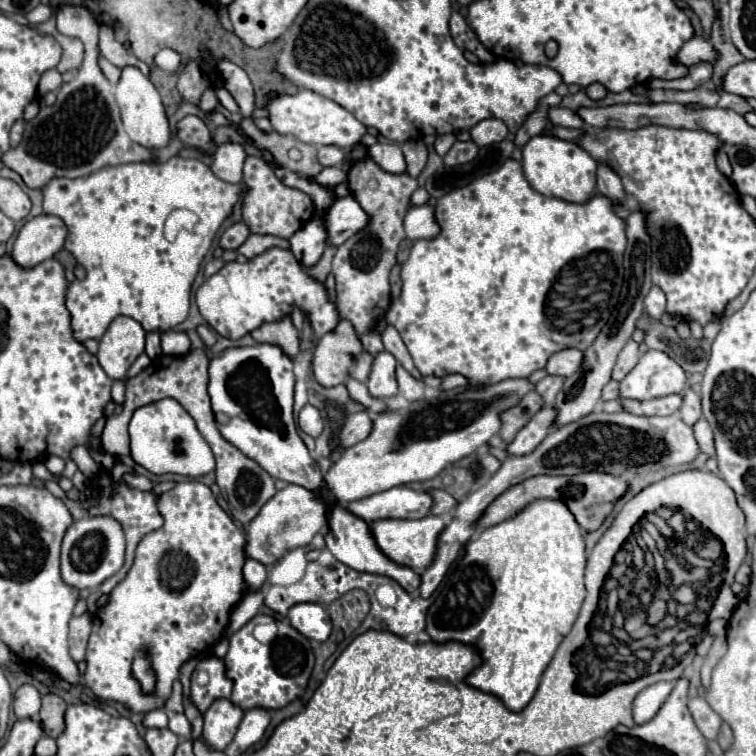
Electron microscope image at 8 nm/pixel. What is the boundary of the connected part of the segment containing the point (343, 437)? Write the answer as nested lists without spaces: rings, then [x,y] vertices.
[[[368,411],[354,413],[346,419],[346,423],[340,431],[340,443],[344,447],[352,447],[358,441],[364,441],[364,437],[368,437],[368,433],[372,433],[372,417],[368,415]]]

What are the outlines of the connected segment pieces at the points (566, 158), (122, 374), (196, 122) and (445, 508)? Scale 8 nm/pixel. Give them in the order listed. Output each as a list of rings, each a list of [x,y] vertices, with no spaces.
[[[536,135],[522,147],[522,165],[528,183],[546,197],[556,197],[568,203],[586,203],[598,195],[596,161],[572,141]]]
[[[116,317],[100,339],[98,363],[112,381],[126,379],[130,365],[144,351],[144,329],[130,317]]]
[[[188,115],[178,123],[178,137],[182,139],[182,143],[190,145],[190,147],[198,147],[204,151],[214,151],[212,139],[210,139],[210,131],[204,125],[202,119]]]
[[[440,489],[432,491],[432,497],[434,497],[434,507],[432,507],[434,515],[444,515],[456,505],[454,497],[450,493],[446,493],[446,491],[440,491]]]

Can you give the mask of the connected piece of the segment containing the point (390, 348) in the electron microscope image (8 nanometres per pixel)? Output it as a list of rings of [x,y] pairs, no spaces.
[[[386,327],[386,329],[382,331],[382,341],[384,341],[386,351],[392,353],[392,355],[396,357],[396,361],[398,361],[400,365],[404,365],[404,369],[408,369],[408,373],[412,373],[412,377],[422,377],[420,371],[414,367],[412,357],[410,357],[406,345],[402,343],[402,339],[400,339],[400,335],[398,335],[398,331],[396,331],[394,327]]]

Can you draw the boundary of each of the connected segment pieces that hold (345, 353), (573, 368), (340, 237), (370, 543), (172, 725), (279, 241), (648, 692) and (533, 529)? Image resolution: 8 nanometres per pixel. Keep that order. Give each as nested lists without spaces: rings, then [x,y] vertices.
[[[340,321],[332,333],[318,339],[312,361],[316,381],[322,387],[344,383],[348,379],[350,365],[362,351],[362,343],[352,325],[348,325],[348,321]]]
[[[562,349],[554,353],[546,365],[546,371],[550,375],[560,375],[560,377],[570,377],[580,369],[580,361],[584,361],[584,351],[580,349]]]
[[[340,197],[324,215],[324,225],[328,231],[328,241],[342,245],[346,239],[356,235],[364,225],[368,225],[368,213],[360,209],[360,203],[352,197]]]
[[[336,505],[336,509],[332,509],[332,513],[328,513],[328,535],[324,535],[326,547],[330,549],[330,553],[344,565],[356,569],[356,571],[366,571],[366,573],[378,573],[378,575],[386,575],[392,577],[394,581],[398,581],[408,593],[416,591],[420,585],[420,577],[410,569],[410,567],[402,567],[396,565],[394,561],[390,561],[386,555],[382,555],[382,551],[376,547],[372,535],[370,535],[370,527],[364,519],[352,515],[350,511],[346,511],[342,505]]]
[[[172,713],[168,729],[172,729],[172,733],[176,733],[180,739],[188,739],[190,737],[190,723],[188,723],[188,719],[184,715]]]
[[[250,235],[244,245],[240,245],[236,251],[248,259],[264,253],[266,249],[270,247],[290,247],[288,245],[288,239],[282,239],[282,237],[276,237],[276,235]]]
[[[658,681],[650,687],[646,687],[644,691],[640,691],[632,703],[632,717],[636,725],[648,723],[658,711],[660,705],[664,705],[664,701],[668,699],[670,691],[674,689],[674,683],[670,681]]]
[[[538,499],[518,515],[482,529],[480,535],[466,545],[464,557],[448,569],[436,591],[434,603],[426,615],[426,633],[434,643],[456,641],[476,647],[482,663],[466,677],[466,683],[498,697],[510,711],[520,713],[532,701],[544,669],[550,665],[554,651],[578,617],[586,597],[584,567],[584,533],[574,521],[574,515],[564,501]]]

